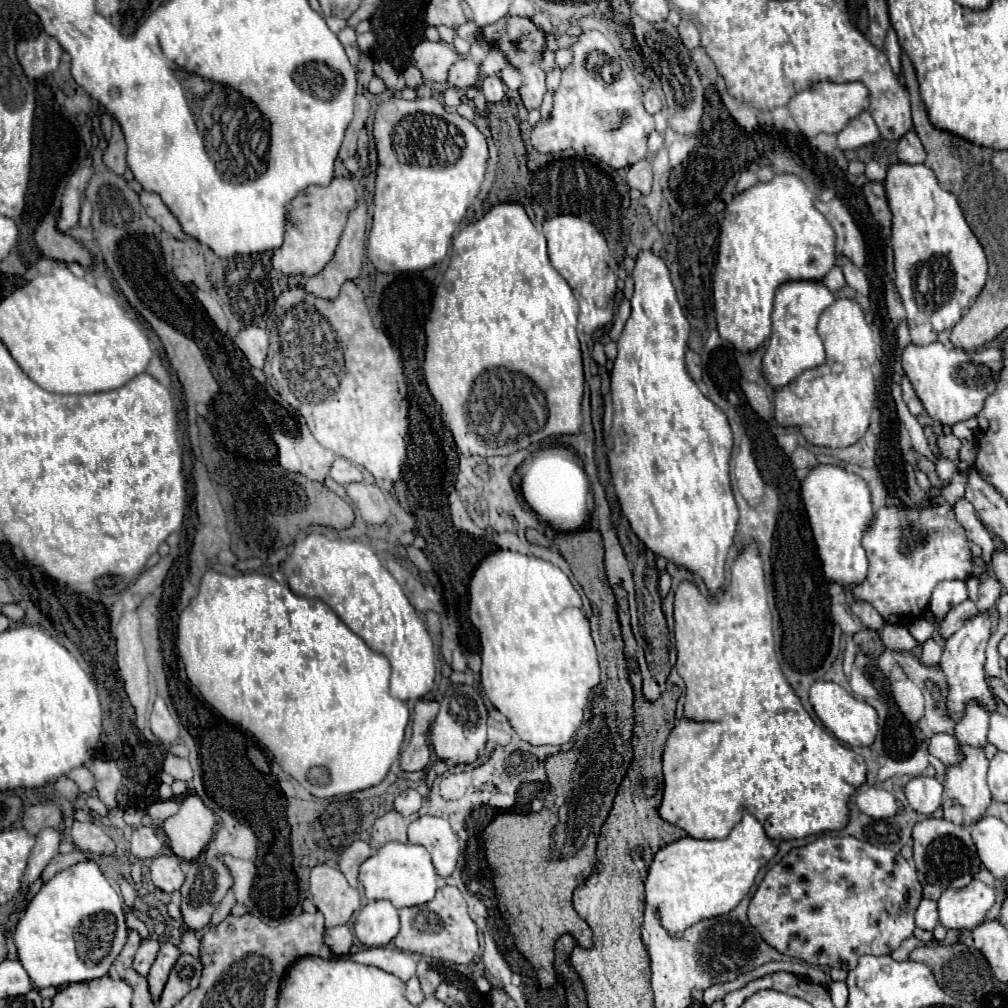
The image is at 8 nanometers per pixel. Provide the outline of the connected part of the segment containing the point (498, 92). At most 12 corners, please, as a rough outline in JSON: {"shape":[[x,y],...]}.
{"shape":[[486,76],[482,92],[486,102],[502,102],[504,82],[500,76]]}

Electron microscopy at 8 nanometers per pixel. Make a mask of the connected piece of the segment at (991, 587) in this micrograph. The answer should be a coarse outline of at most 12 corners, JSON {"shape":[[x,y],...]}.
{"shape":[[994,578],[979,585],[976,603],[980,612],[995,607],[1002,586]]}

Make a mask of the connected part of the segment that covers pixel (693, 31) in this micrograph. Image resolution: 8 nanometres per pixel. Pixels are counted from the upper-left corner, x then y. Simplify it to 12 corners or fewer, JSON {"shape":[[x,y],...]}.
{"shape":[[682,18],[678,34],[688,50],[700,46],[698,28]]}

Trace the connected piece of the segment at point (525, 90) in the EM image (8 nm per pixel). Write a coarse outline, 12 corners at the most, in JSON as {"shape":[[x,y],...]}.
{"shape":[[510,16],[480,34],[520,70],[526,110],[548,90],[540,68],[546,36],[530,18]]}

